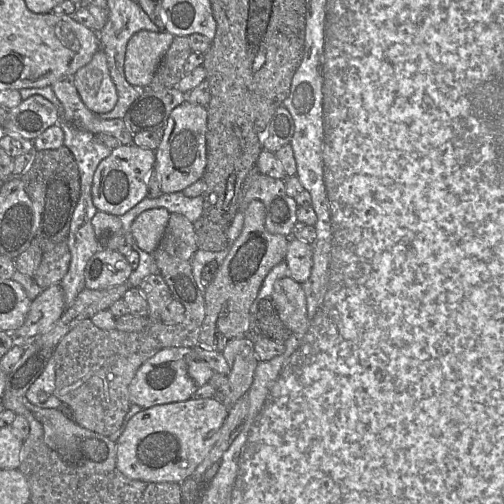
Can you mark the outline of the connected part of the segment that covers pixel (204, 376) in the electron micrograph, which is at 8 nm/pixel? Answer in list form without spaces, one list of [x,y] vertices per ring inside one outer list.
[[[162,348],[137,370],[129,385],[129,398],[131,404],[136,404],[142,409],[188,400],[197,389],[210,381],[214,373],[210,366],[197,356],[195,348]]]

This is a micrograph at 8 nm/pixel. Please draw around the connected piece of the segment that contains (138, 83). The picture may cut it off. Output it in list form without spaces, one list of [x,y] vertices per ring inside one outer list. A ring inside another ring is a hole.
[[[165,30],[136,32],[129,39],[126,48],[126,80],[135,87],[148,87],[174,38],[173,34]]]

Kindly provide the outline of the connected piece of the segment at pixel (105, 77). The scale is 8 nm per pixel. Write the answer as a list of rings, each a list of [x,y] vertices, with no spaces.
[[[100,48],[91,61],[74,74],[74,85],[83,103],[94,113],[107,113],[117,103],[117,90],[109,73],[106,55]]]

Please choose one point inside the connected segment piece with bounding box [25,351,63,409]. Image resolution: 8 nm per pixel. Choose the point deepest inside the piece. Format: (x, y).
(41, 393)

